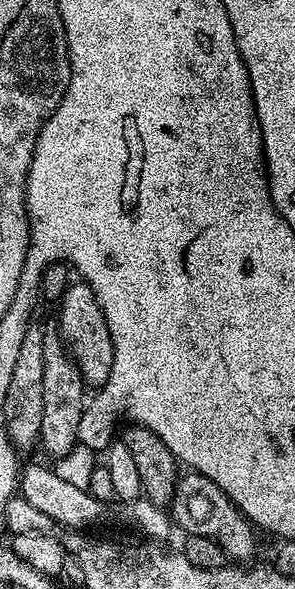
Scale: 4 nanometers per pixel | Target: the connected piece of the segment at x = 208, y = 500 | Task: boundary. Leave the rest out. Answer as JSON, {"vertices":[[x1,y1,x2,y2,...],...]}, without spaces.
{"vertices":[[187,472,180,477,169,503,169,513,172,523,178,529,180,526,184,535,209,536,217,544,221,544,232,563,247,564,254,559,251,557,255,554,256,531,252,523,248,522,230,496,217,488,217,484,213,484,213,480,209,480,204,474]]}

